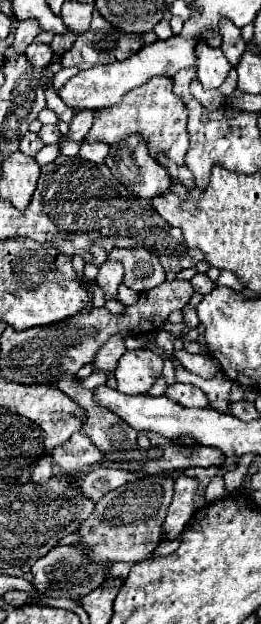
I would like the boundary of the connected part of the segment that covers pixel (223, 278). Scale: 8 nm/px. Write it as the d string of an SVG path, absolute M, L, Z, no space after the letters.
M221 270L217 284L229 286L229 288L233 288L233 290L241 290L241 288L243 288L243 284L239 282L239 278L237 278L233 272L229 272L229 270Z

